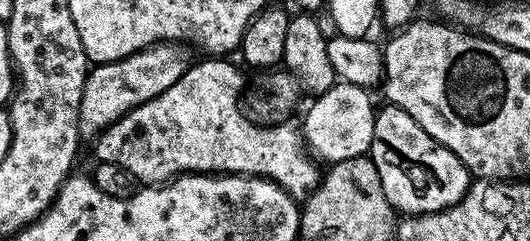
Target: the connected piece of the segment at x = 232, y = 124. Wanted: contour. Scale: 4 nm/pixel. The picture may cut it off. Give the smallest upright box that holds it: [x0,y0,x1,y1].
[95,59,321,199]

